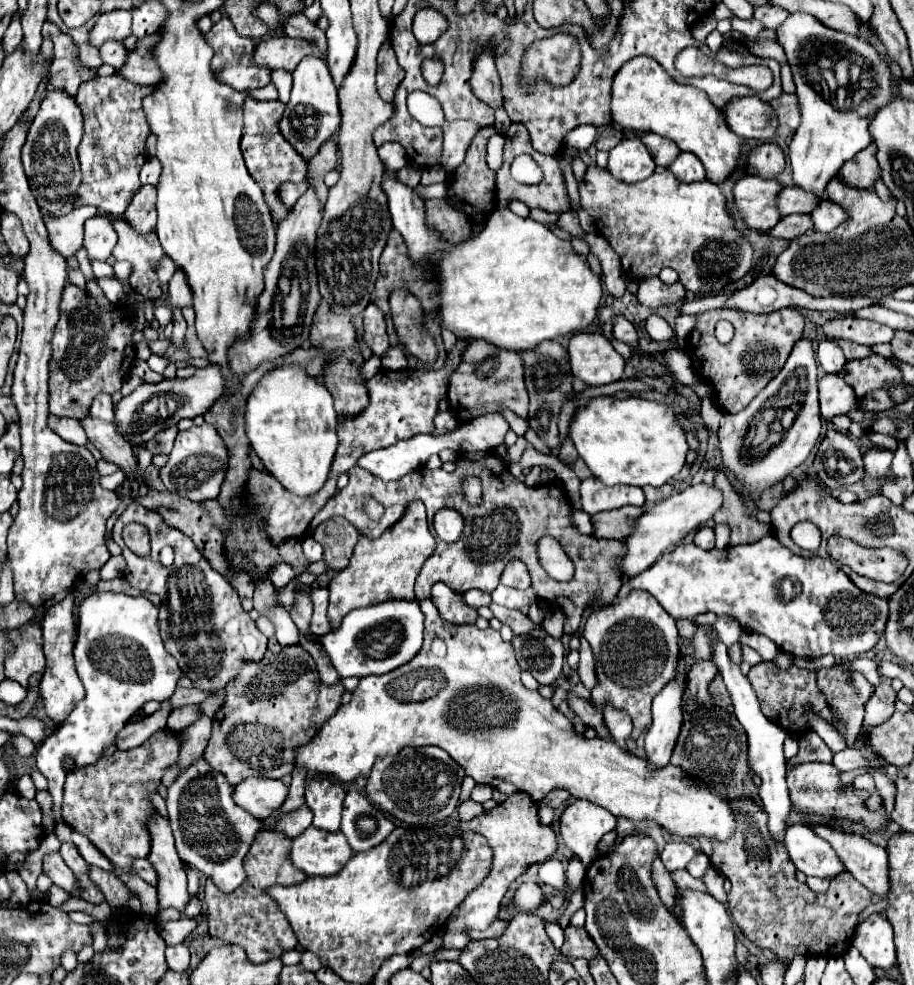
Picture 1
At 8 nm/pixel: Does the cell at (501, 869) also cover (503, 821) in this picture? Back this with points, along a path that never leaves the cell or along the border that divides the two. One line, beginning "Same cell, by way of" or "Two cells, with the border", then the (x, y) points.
Same cell, by way of (508, 845)

